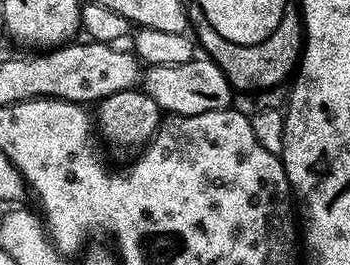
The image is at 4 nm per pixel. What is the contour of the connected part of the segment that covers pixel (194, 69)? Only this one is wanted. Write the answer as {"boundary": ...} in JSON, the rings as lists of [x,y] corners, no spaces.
{"boundary":[[[194,59],[177,65],[150,66],[142,74],[141,88],[149,94],[164,114],[176,117],[189,115],[205,115],[205,111],[221,111],[230,109],[233,105],[233,90],[229,79],[209,59]]]}

